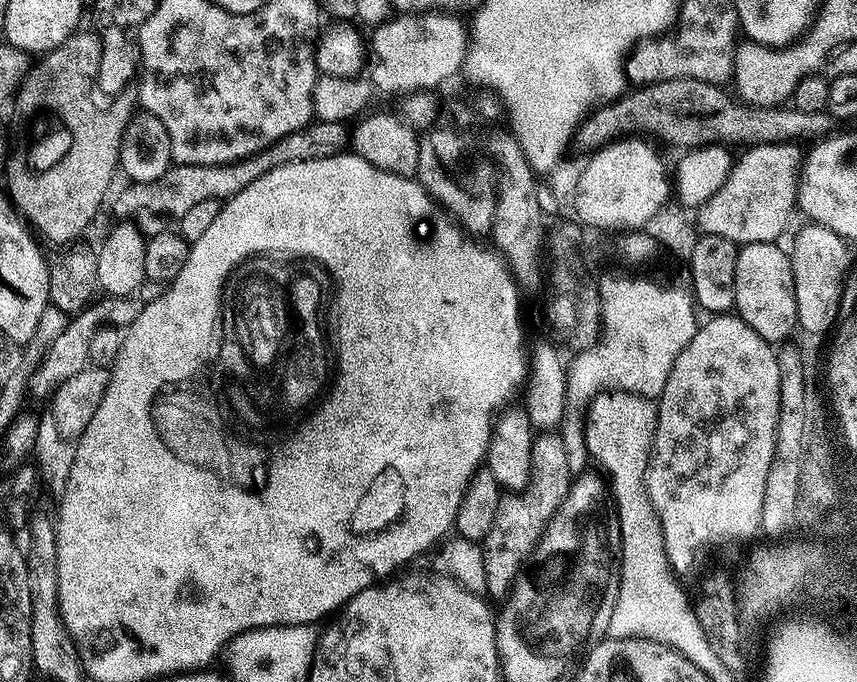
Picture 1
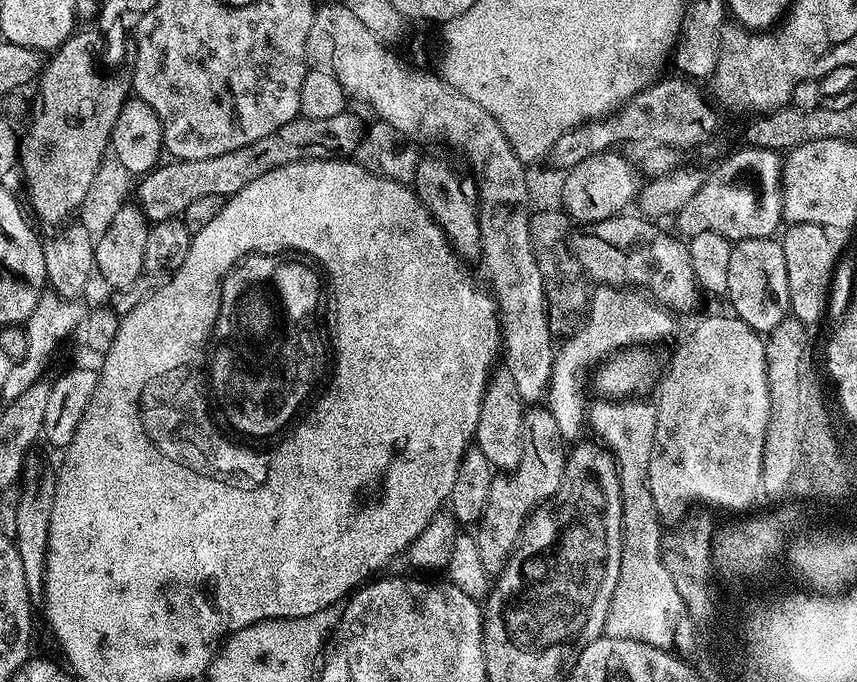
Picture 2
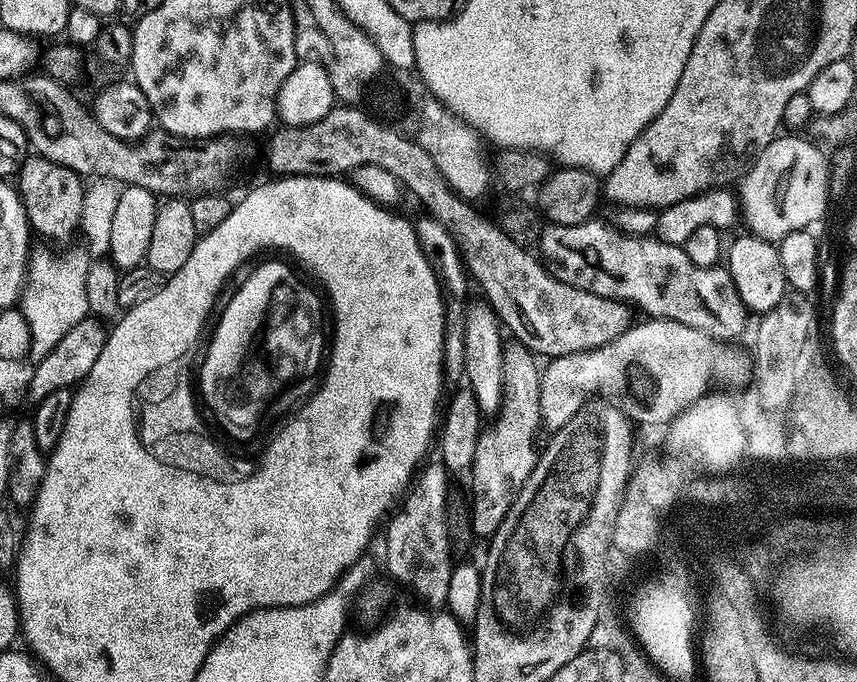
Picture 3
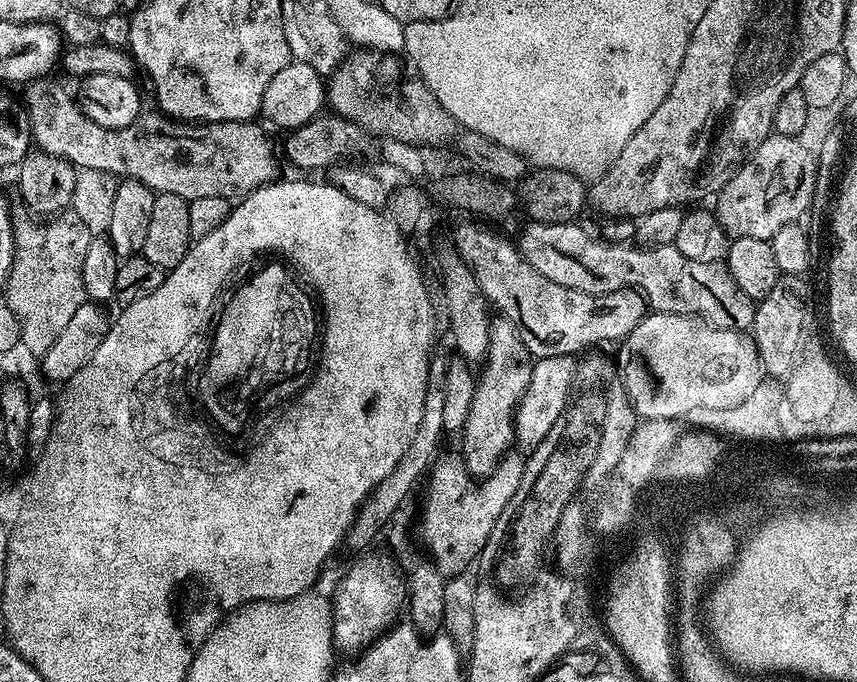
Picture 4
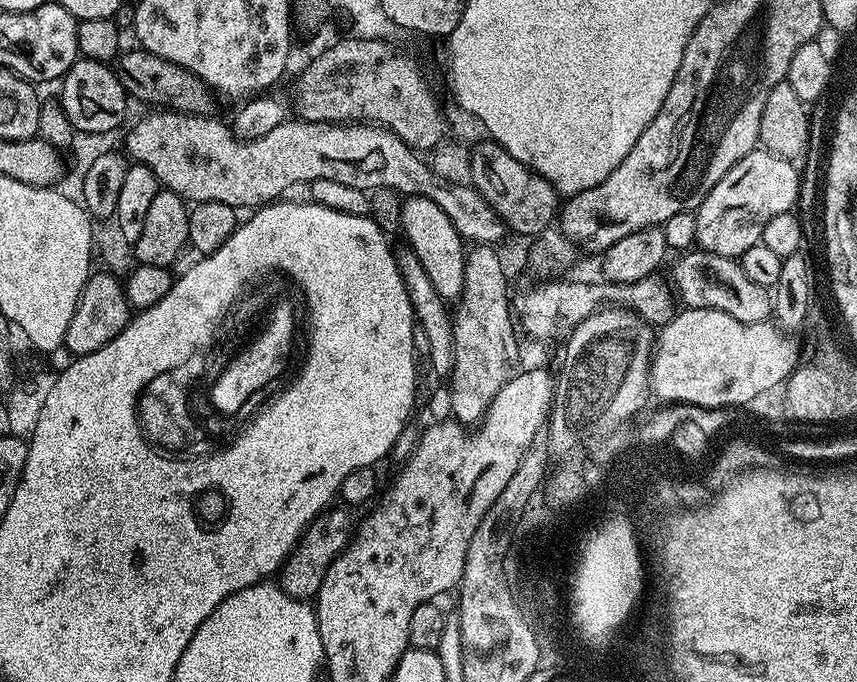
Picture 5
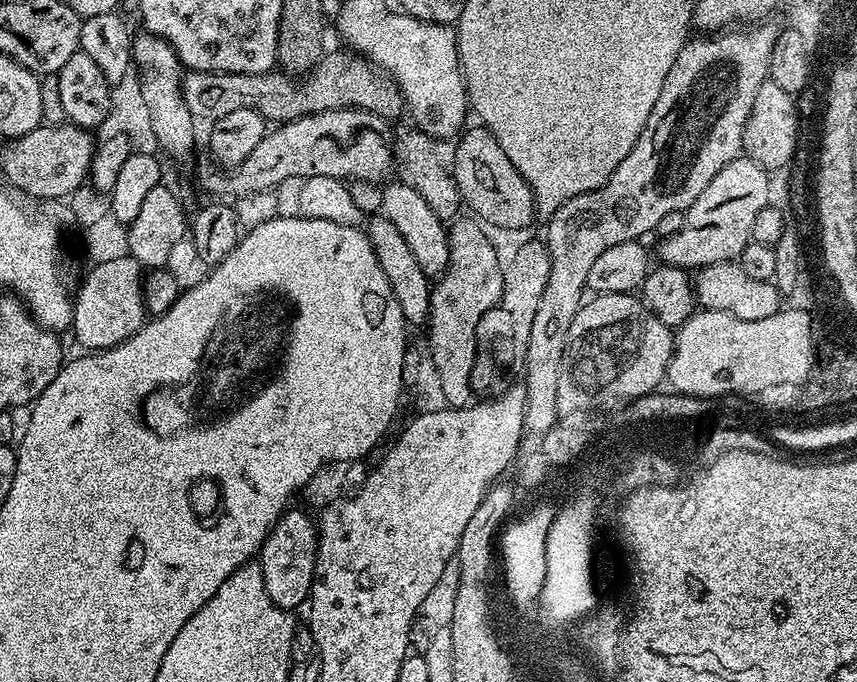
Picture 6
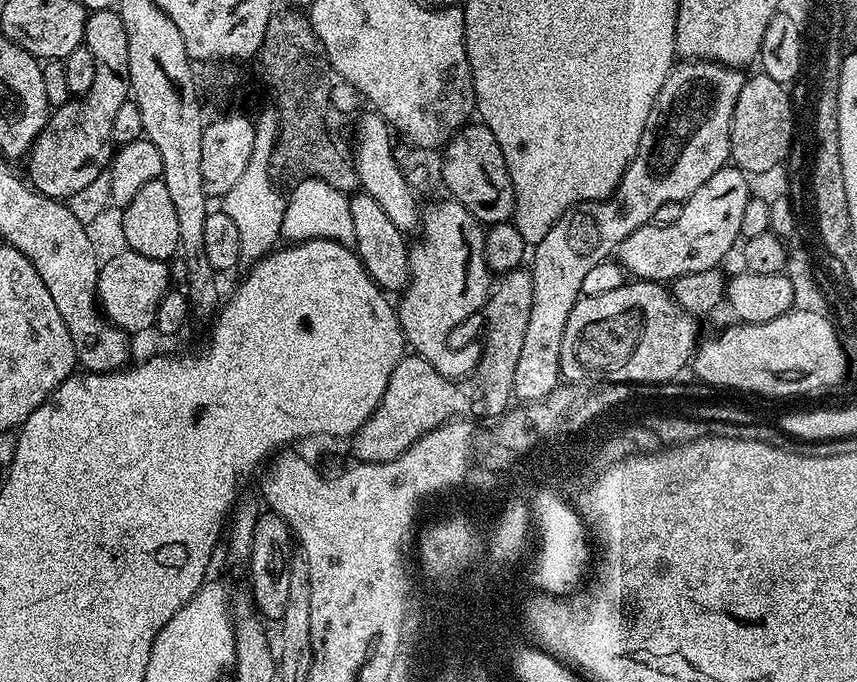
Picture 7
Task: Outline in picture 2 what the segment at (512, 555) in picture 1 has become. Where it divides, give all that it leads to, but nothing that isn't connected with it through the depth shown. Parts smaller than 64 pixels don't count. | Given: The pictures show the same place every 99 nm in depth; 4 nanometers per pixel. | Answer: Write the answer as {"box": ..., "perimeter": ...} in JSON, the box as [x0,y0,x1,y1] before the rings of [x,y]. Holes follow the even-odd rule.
{"box":[474,406,566,574],"perimeter":[[[541,406],[532,413],[527,413],[526,428],[530,436],[532,432],[533,444],[523,445],[515,468],[507,474],[493,475],[488,487],[485,512],[480,515],[478,527],[474,532],[482,566],[486,566],[489,574],[502,570],[517,545],[524,521],[538,504],[555,495],[562,482],[566,452],[565,449],[560,449],[561,441],[554,435],[559,430],[558,421],[552,419],[552,413],[547,407]]]}

